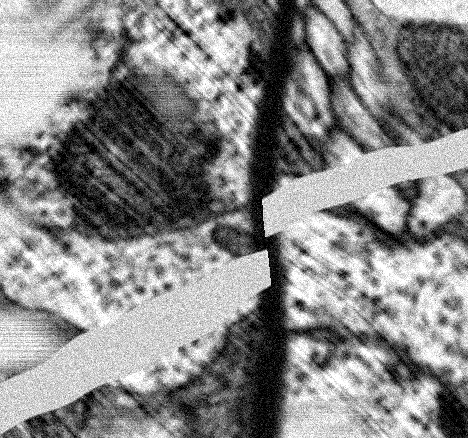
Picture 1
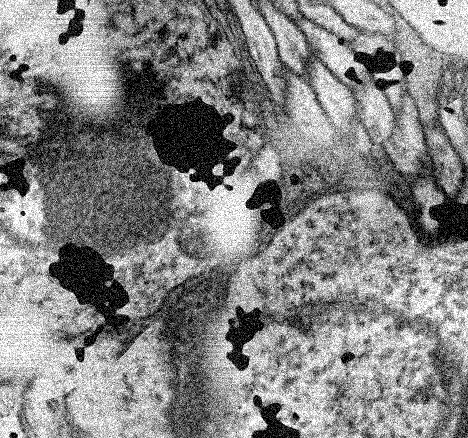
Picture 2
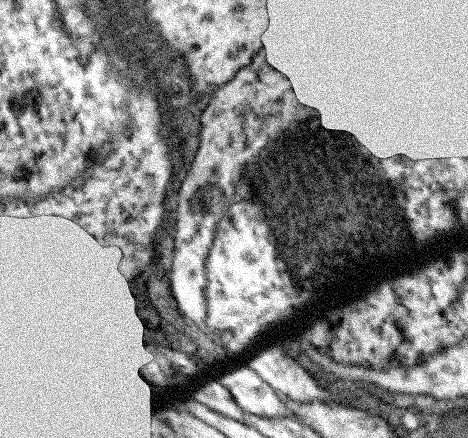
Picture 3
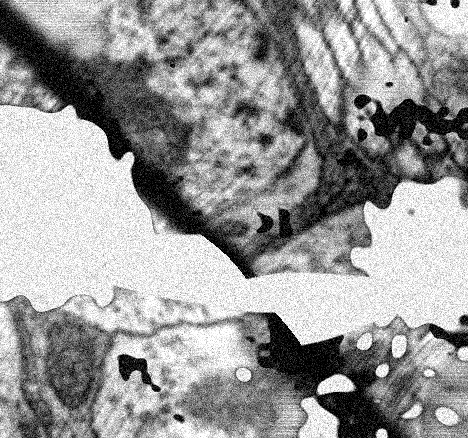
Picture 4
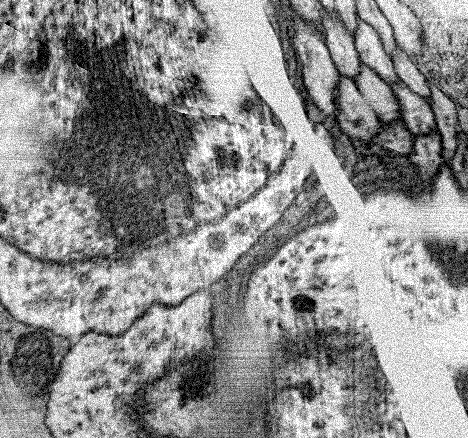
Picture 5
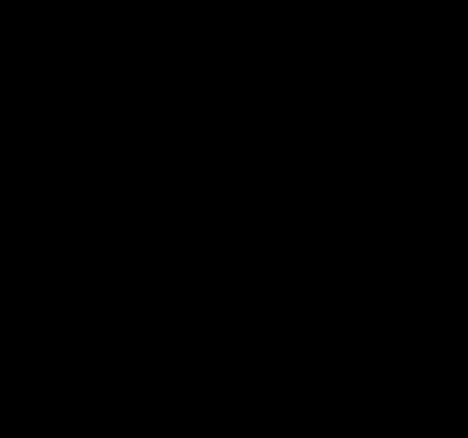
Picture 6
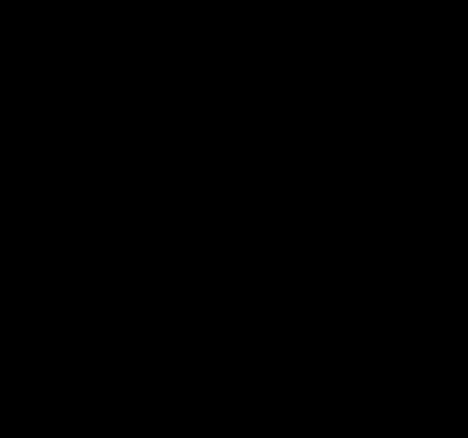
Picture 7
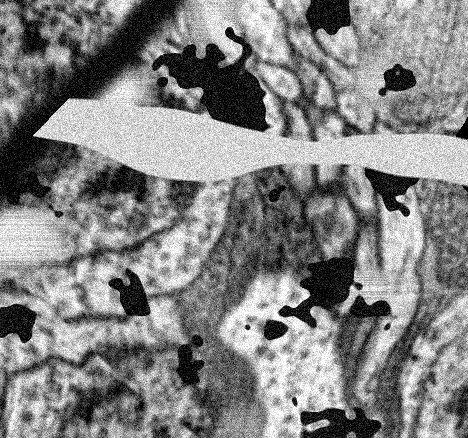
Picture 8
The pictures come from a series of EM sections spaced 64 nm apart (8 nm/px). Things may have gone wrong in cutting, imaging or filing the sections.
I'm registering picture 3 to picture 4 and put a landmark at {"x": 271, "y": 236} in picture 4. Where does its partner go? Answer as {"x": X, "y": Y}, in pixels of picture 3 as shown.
{"x": 164, "y": 214}

